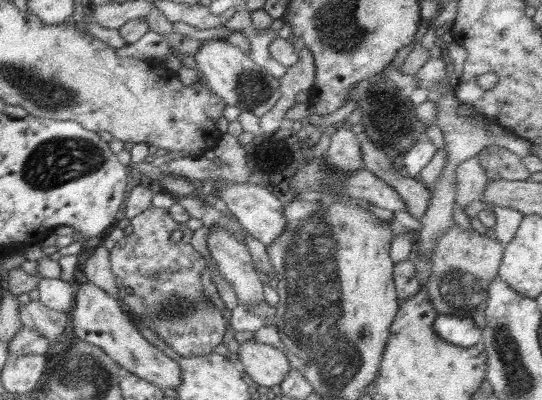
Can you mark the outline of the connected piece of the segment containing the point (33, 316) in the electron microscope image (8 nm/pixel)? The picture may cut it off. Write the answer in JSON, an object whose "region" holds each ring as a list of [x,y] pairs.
{"region":[[[31,300],[19,307],[20,320],[24,326],[36,329],[48,339],[49,349],[57,341],[57,337],[69,325],[69,313],[51,309],[43,305],[40,300]]]}

